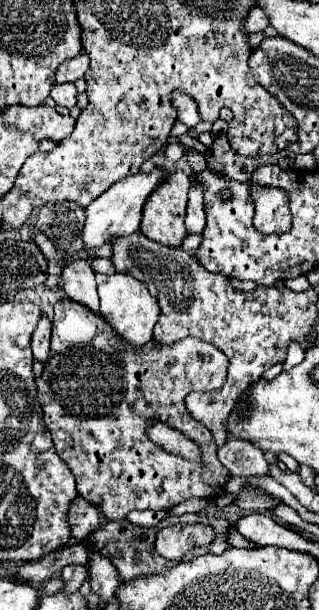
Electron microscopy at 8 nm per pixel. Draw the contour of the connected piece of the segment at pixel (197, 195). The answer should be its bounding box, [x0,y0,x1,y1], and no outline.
[185,178,205,234]

